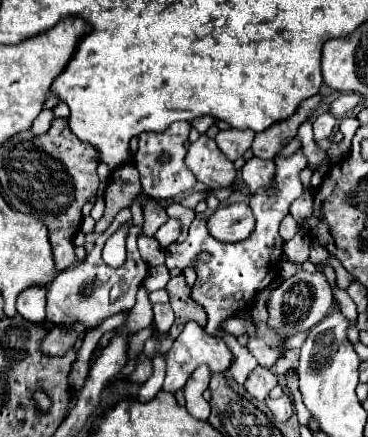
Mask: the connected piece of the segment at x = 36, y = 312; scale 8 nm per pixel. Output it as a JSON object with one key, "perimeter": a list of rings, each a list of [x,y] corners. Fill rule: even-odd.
{"perimeter":[[[28,288],[28,292],[20,292],[16,310],[28,322],[34,322],[34,324],[44,322],[44,318],[46,318],[46,288]]]}

